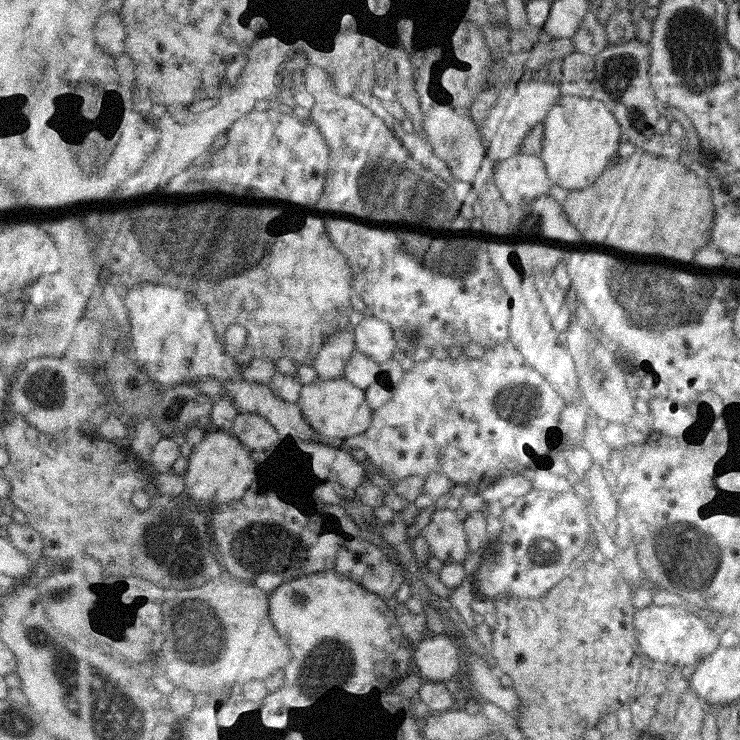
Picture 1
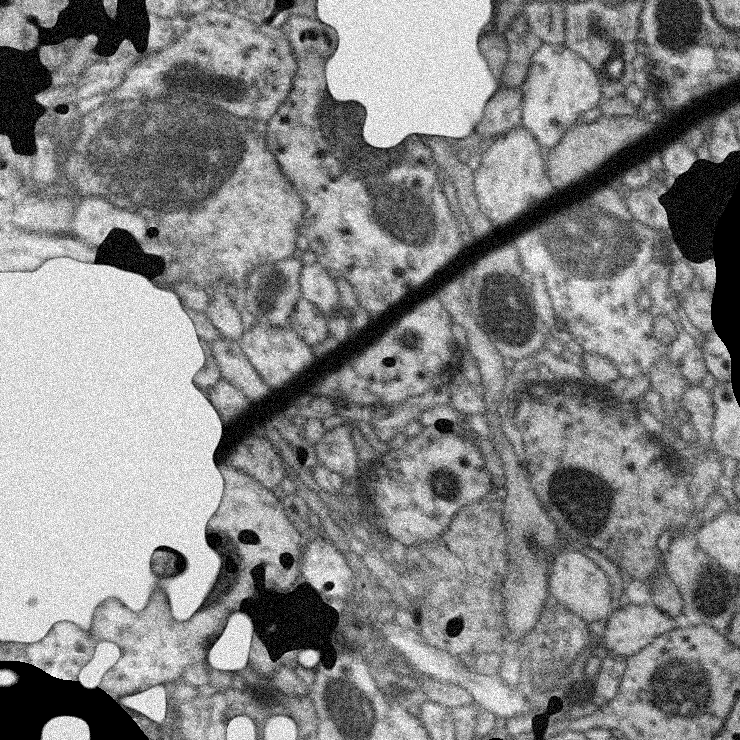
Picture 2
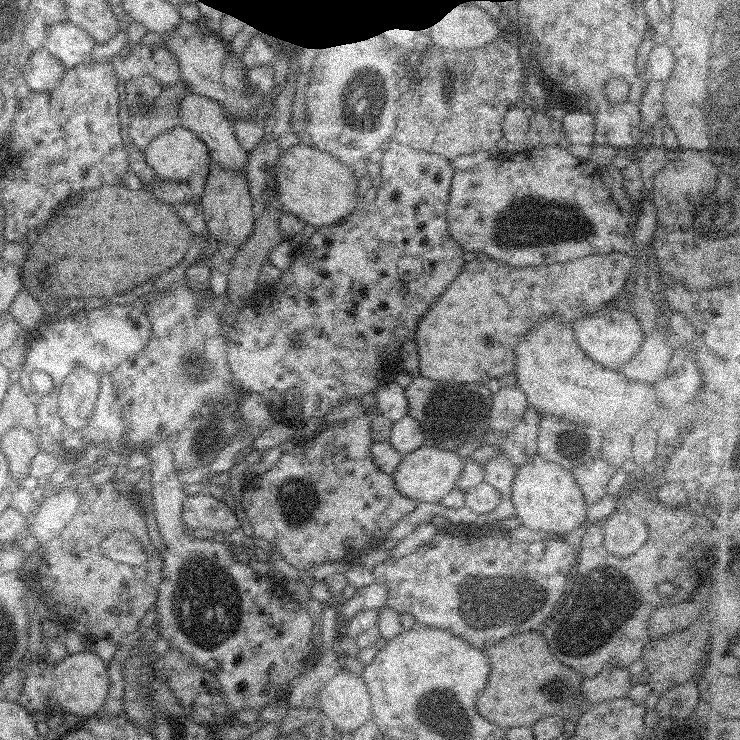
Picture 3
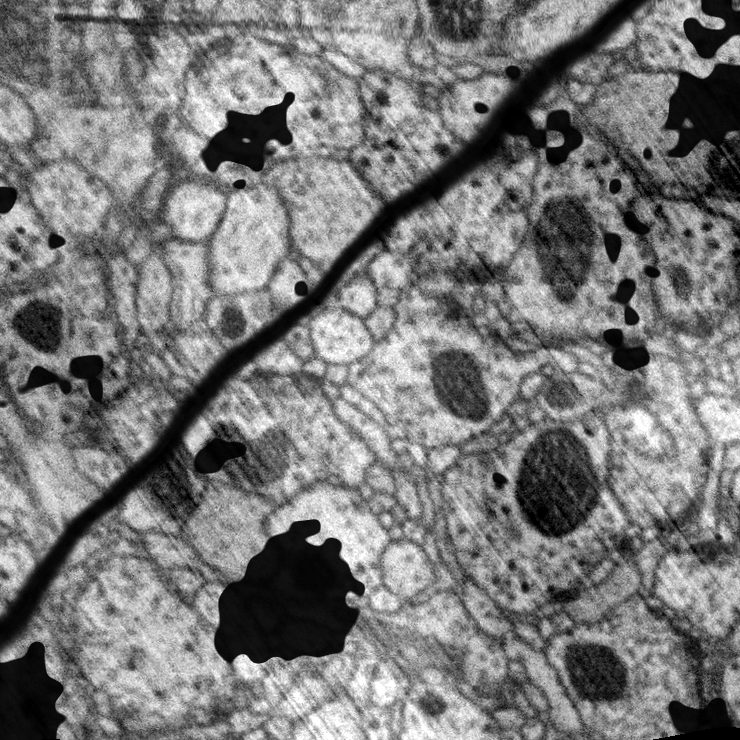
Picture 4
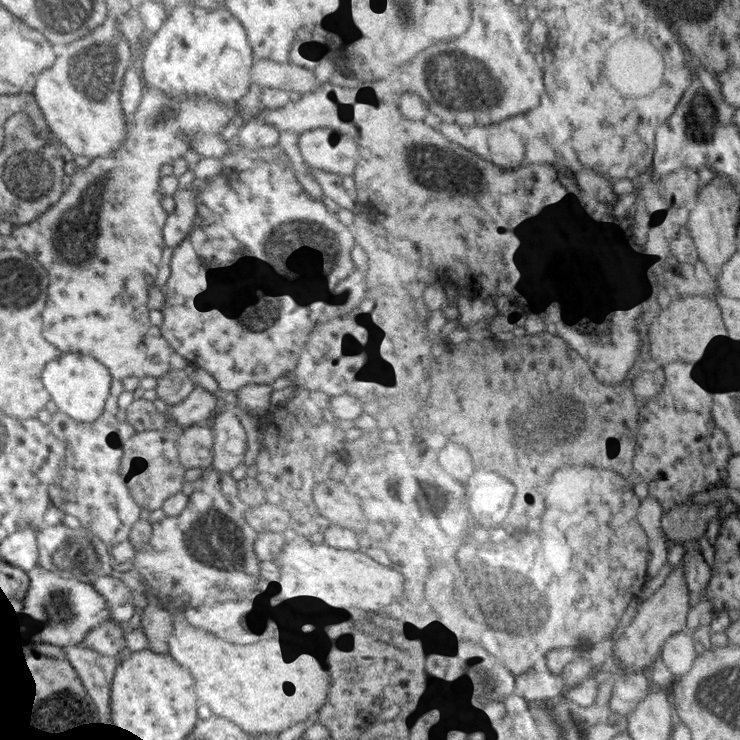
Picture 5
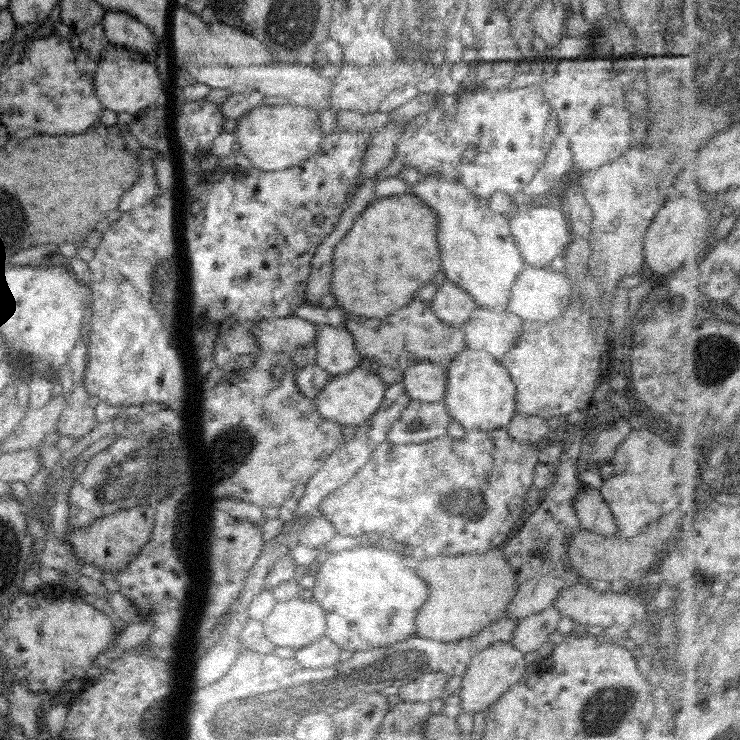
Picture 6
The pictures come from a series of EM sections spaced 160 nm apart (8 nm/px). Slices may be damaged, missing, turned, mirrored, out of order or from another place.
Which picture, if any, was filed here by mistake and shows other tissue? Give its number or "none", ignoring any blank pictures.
5

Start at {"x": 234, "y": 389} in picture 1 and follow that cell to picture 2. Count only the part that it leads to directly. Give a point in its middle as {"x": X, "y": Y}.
{"x": 234, "y": 364}

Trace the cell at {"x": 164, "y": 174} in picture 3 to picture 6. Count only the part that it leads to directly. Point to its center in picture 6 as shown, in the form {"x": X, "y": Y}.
{"x": 123, "y": 83}

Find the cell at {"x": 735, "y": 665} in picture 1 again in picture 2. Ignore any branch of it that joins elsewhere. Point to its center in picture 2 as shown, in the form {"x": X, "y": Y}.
{"x": 629, "y": 630}

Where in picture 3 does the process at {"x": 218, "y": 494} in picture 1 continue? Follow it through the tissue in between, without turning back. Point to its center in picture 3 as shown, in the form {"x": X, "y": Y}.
{"x": 545, "y": 498}

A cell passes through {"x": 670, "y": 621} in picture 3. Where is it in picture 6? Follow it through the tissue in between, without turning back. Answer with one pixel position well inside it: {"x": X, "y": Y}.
{"x": 592, "y": 513}

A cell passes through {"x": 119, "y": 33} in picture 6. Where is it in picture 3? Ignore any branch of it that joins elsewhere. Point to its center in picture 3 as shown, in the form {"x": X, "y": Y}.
{"x": 206, "y": 119}

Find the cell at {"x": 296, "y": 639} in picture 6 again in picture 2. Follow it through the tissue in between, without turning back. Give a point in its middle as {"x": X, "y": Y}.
{"x": 328, "y": 572}

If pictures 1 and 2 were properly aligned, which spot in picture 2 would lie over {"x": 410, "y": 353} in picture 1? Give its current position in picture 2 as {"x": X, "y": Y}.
{"x": 348, "y": 313}

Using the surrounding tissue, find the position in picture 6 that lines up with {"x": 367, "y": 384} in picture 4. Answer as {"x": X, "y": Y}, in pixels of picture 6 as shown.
{"x": 333, "y": 449}

